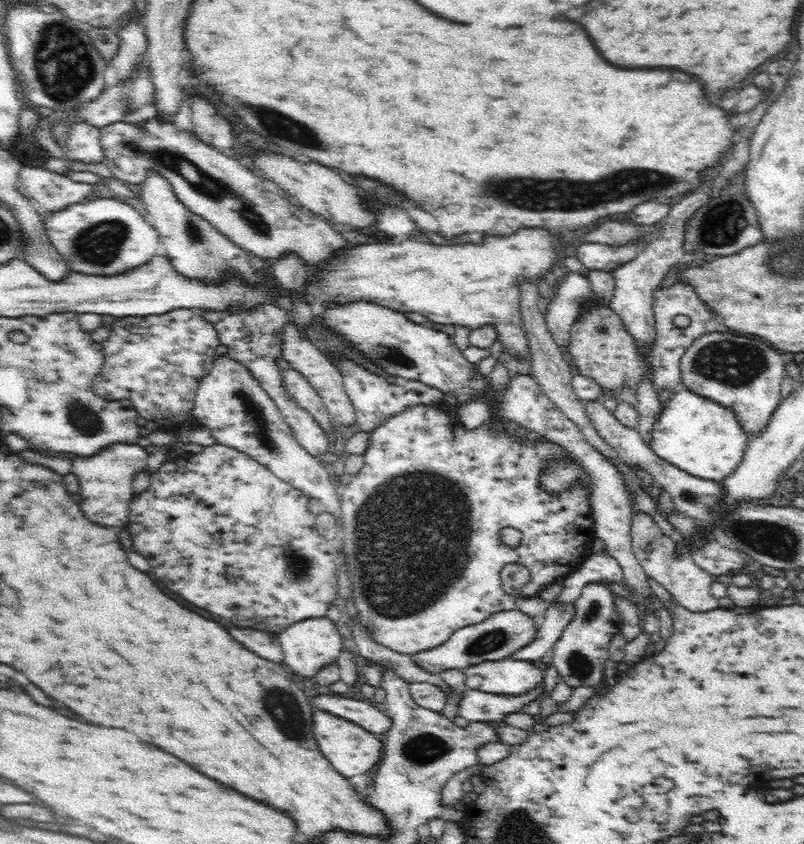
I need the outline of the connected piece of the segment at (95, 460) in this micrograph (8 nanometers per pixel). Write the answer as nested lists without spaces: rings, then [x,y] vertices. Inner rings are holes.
[[[110,444],[100,448],[94,452],[92,456],[77,456],[72,460],[72,472],[77,476],[80,483],[80,496],[82,496],[82,512],[88,516],[88,520],[94,520],[96,524],[107,525],[108,528],[121,529],[126,526],[129,521],[130,501],[134,497],[132,489],[132,480],[138,472],[142,472],[146,468],[146,460],[148,460],[148,452],[144,447],[137,444]]]

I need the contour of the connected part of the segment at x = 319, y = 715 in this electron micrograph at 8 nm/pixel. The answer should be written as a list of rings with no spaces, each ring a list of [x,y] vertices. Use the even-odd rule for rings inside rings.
[[[316,711],[312,714],[313,736],[320,746],[322,754],[332,763],[342,776],[360,776],[372,772],[380,762],[380,739],[362,726],[352,721],[341,719],[328,711]]]

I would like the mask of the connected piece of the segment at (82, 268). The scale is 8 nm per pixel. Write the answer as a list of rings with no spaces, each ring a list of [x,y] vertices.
[[[97,198],[72,204],[56,213],[41,216],[48,242],[62,255],[70,270],[85,275],[114,276],[146,264],[159,255],[160,235],[145,220],[136,206],[118,202],[118,198]]]

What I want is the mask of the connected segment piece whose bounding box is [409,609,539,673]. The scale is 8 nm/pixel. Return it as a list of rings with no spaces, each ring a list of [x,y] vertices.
[[[502,610],[502,612],[495,612],[486,621],[466,625],[465,628],[458,629],[456,633],[450,634],[450,637],[444,640],[444,644],[438,644],[436,648],[422,650],[422,652],[416,652],[416,654],[410,655],[409,658],[416,663],[416,666],[422,667],[422,669],[431,673],[440,673],[444,670],[452,670],[452,668],[463,671],[486,660],[511,658],[514,652],[528,646],[536,638],[538,623],[539,621],[535,621],[532,616],[524,614],[521,610]]]

